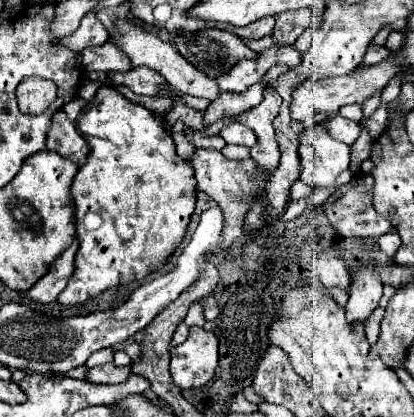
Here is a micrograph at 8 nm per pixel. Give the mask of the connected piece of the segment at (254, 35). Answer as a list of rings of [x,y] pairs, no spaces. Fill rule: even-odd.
[[[265,17],[265,19],[261,19],[261,21],[255,21],[255,23],[251,23],[251,25],[243,27],[243,29],[233,27],[233,25],[225,25],[223,29],[225,29],[225,31],[231,31],[231,33],[239,33],[239,37],[247,41],[247,39],[261,39],[261,37],[271,35],[271,33],[273,33],[273,25],[275,25],[275,19],[273,19],[273,17]]]

